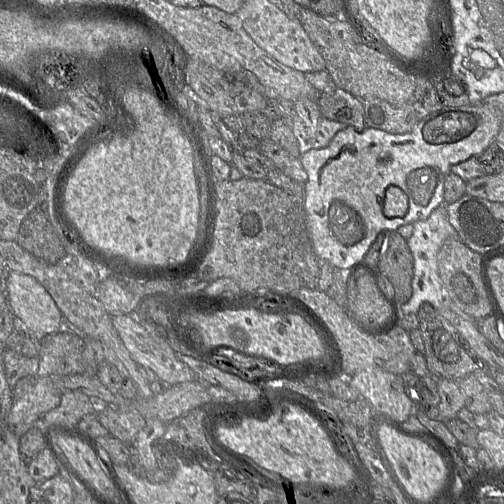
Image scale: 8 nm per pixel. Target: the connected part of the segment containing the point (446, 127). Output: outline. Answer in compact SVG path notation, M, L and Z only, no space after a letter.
M493 105L443 107L429 113L407 133L392 134L371 127L358 132L347 125L326 147L302 154L300 160L307 174L304 186L306 228L316 255L335 268L348 269L364 259L379 233L396 231L402 225L427 219L434 209L446 205L444 180L451 166L484 152L495 141L502 123L501 112Z

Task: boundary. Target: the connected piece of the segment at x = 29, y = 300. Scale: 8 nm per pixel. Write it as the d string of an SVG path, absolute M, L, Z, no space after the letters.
M8 271L6 295L10 309L21 328L39 336L59 332L62 313L35 278Z

